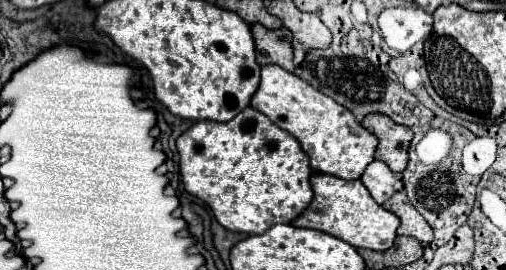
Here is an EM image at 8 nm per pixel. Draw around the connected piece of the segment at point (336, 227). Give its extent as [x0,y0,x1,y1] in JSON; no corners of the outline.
[293,173,399,251]

